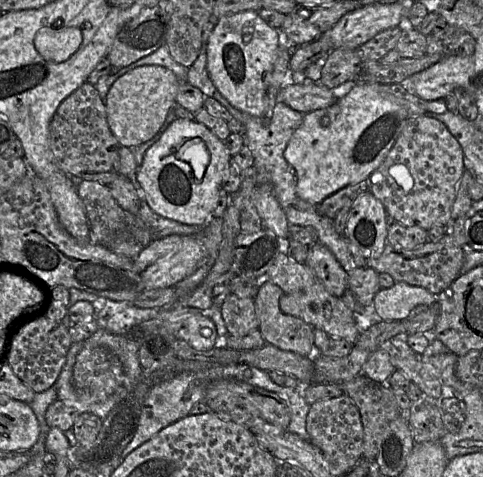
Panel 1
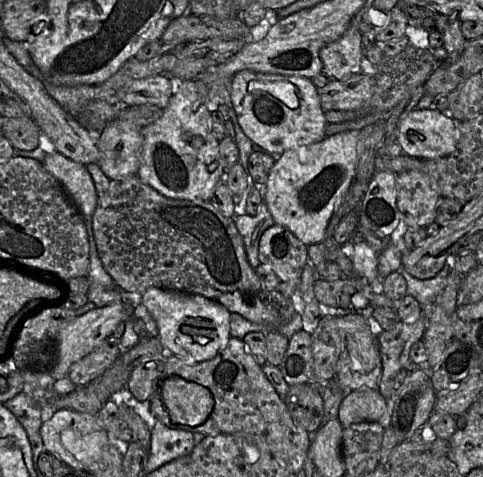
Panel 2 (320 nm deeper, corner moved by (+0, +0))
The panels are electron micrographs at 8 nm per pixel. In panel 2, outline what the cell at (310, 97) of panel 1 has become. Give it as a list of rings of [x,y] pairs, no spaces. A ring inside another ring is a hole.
[[[433,109],[411,110],[401,116],[397,124],[396,142],[402,147],[403,154],[419,159],[434,159],[452,154],[457,146],[458,122],[450,115]]]

